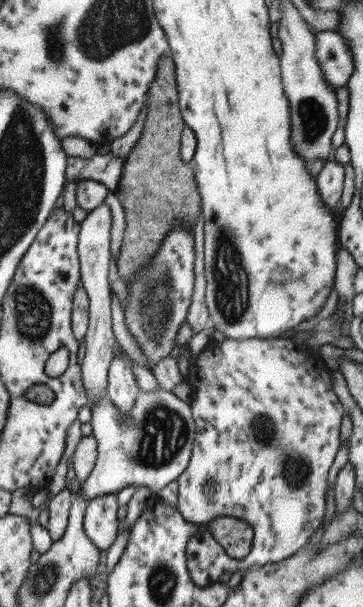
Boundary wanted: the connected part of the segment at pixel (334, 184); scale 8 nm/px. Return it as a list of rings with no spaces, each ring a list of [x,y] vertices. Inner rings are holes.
[[[334,159],[324,162],[321,170],[316,174],[315,185],[320,201],[324,207],[332,213],[334,206],[339,202],[342,190],[342,179],[344,178],[342,165]]]

